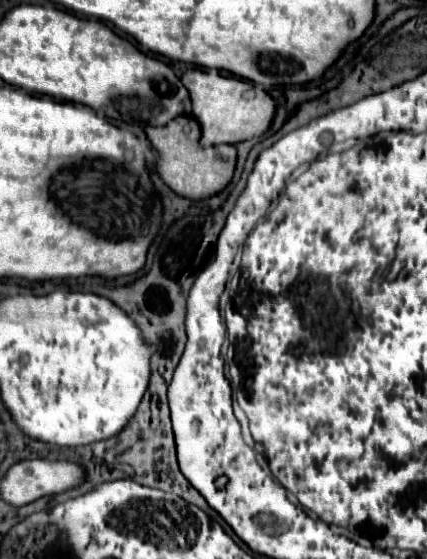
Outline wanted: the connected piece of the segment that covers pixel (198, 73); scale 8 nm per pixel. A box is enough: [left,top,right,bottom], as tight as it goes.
[181,70,275,144]

